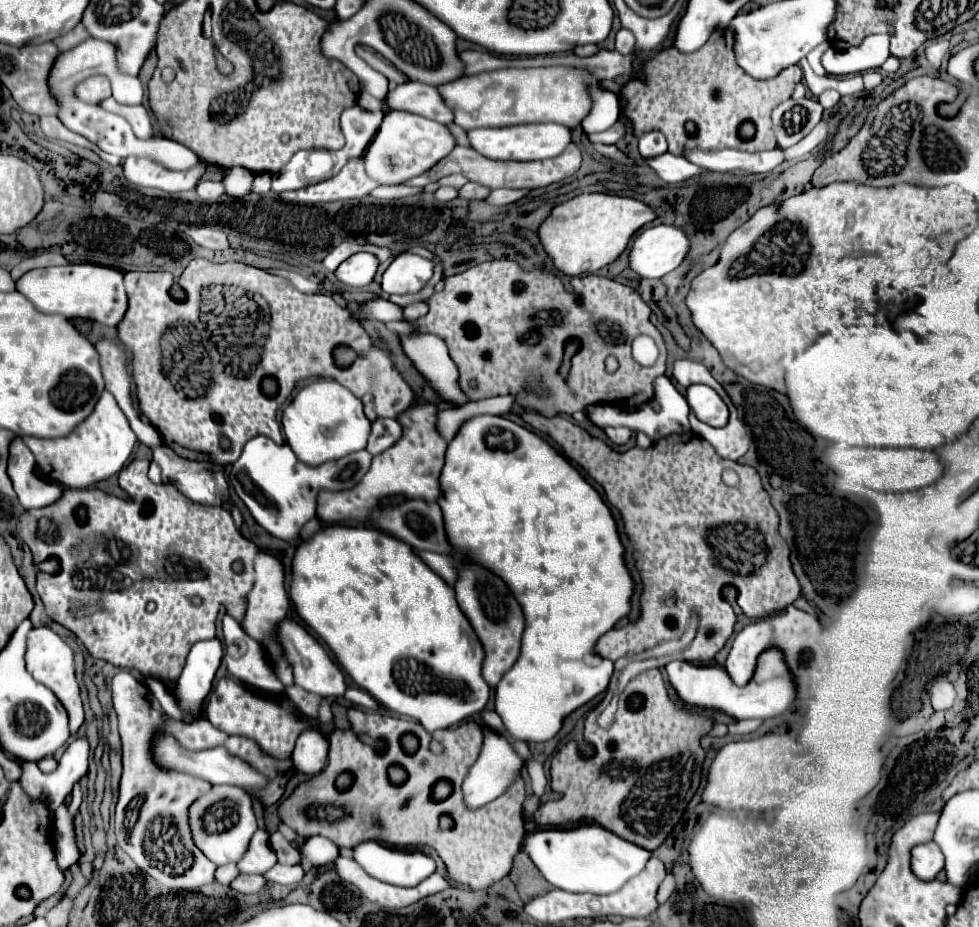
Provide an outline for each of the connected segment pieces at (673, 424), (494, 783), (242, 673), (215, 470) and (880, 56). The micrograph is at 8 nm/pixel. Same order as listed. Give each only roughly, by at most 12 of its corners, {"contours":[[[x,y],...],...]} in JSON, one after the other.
{"contours":[[[668,377],[638,409],[596,405],[590,421],[644,431],[652,441],[690,431],[688,403]],[[483,728],[482,751],[464,779],[468,807],[502,795],[522,769],[508,739]],[[224,615],[224,659],[254,689],[282,693],[264,647]],[[152,449],[164,483],[202,505],[228,503],[220,465]],[[870,35],[858,47],[826,49],[830,75],[878,69],[890,57],[890,37]]]}

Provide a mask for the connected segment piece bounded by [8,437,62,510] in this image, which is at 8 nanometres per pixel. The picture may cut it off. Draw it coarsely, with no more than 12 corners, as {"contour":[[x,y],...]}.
{"contour":[[20,437],[10,445],[8,477],[25,510],[62,497],[56,482],[34,473]]}

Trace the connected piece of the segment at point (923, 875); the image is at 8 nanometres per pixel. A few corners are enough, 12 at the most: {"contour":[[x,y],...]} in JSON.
{"contour":[[934,841],[916,845],[912,869],[924,881],[944,869],[944,855]]}

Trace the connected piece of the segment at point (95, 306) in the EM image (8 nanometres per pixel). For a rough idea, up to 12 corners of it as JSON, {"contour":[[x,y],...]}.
{"contour":[[118,269],[28,271],[16,287],[42,313],[116,327],[128,309]]}

